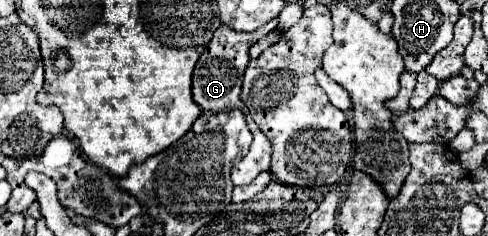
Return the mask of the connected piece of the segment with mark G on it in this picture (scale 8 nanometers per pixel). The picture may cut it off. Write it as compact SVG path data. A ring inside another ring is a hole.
M272 19L270 23L266 23L264 27L252 31L252 33L240 33L240 31L234 31L226 25L220 25L214 31L214 37L212 37L210 45L204 49L204 53L200 55L200 59L196 63L196 69L194 69L194 77L192 77L192 99L202 111L220 113L220 111L240 109L244 105L240 101L240 89L242 89L244 69L250 61L248 51L266 33L276 29L276 25L278 25L278 19Z

